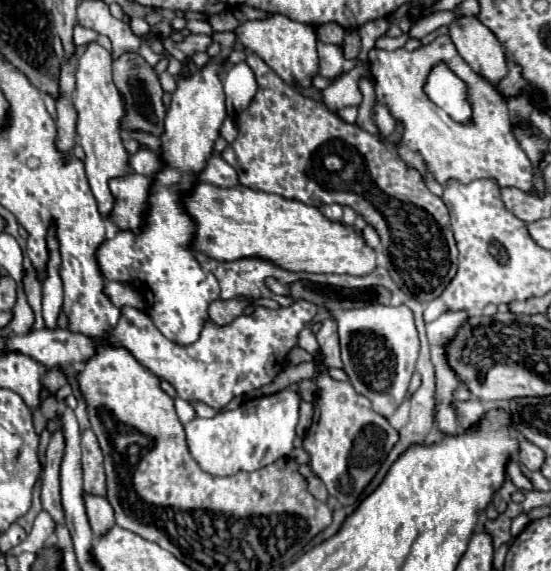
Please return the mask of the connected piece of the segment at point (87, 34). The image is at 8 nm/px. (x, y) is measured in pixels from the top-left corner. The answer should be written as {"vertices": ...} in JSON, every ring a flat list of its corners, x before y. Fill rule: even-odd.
{"vertices":[[75,25,75,27,73,27,73,45,75,45,75,47,87,45,87,43,91,43,91,41,101,43,105,49,111,49,109,39,103,37,101,33,97,33,97,31,93,31,93,29,85,29,85,27,81,27,81,25]]}

